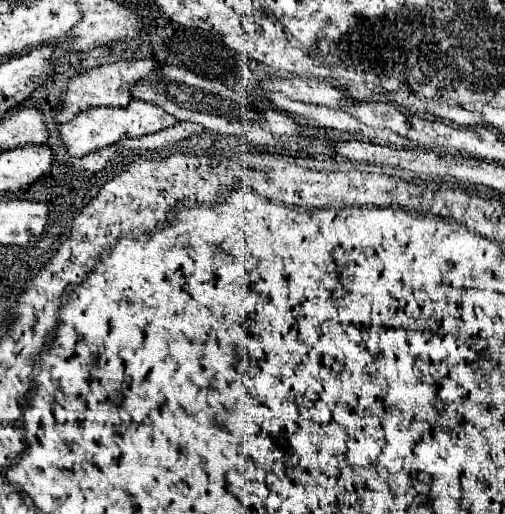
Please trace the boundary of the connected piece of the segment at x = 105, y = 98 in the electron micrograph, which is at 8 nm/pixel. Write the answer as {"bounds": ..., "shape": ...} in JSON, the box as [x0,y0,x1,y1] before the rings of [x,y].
{"bounds":[56,60,158,124],"shape":[[[122,60],[122,62],[116,62],[116,64],[106,64],[106,66],[98,66],[98,68],[92,68],[84,74],[78,74],[76,78],[72,78],[68,82],[68,90],[66,94],[62,96],[62,110],[60,114],[56,116],[56,122],[58,124],[64,124],[64,122],[70,122],[74,118],[74,114],[82,112],[82,110],[88,110],[88,108],[94,108],[94,106],[116,106],[116,108],[126,108],[128,102],[132,100],[132,86],[138,82],[138,80],[144,80],[144,78],[150,78],[154,76],[154,72],[158,70],[158,62],[154,60]]]}

